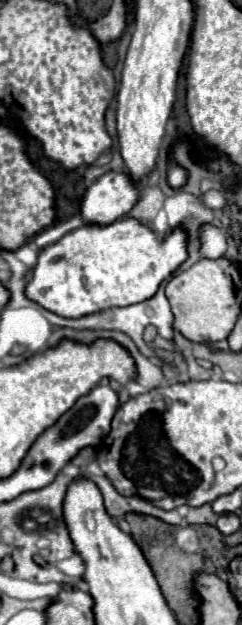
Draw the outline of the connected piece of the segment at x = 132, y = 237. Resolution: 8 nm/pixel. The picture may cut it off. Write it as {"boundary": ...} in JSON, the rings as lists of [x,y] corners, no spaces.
{"boundary":[[[130,216],[106,226],[86,224],[40,250],[40,260],[32,270],[26,296],[42,308],[66,318],[138,304],[152,298],[158,286],[188,258],[186,244],[188,234],[184,228],[174,228],[158,236],[150,226]]]}

